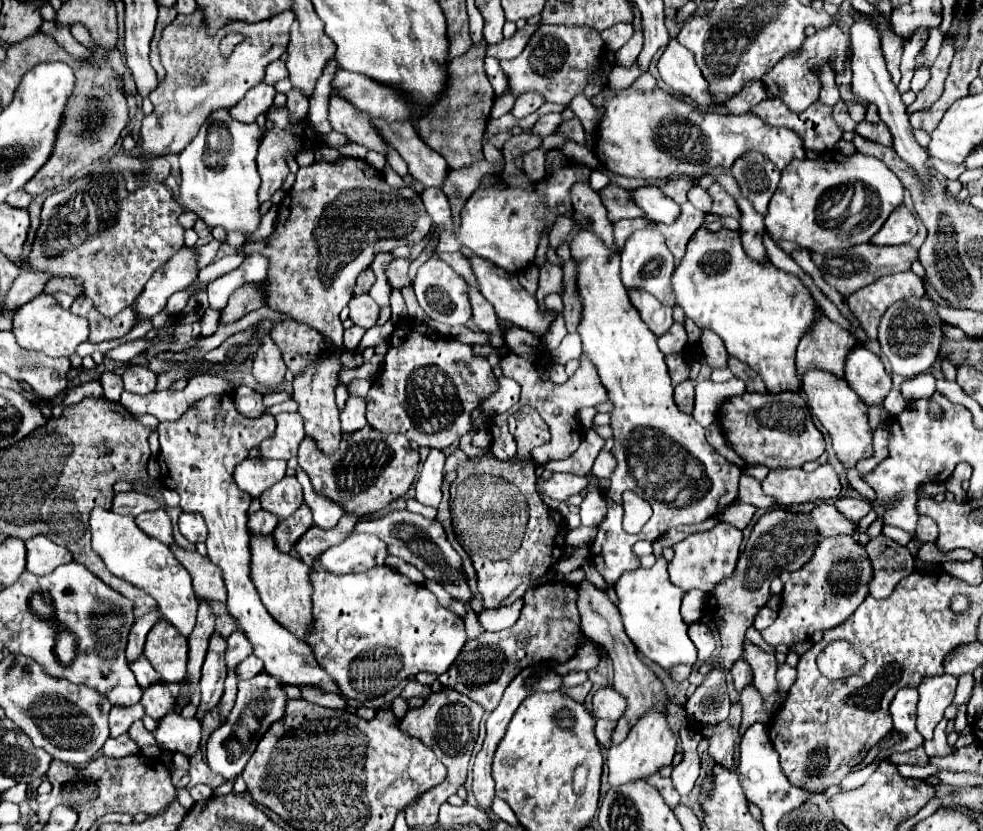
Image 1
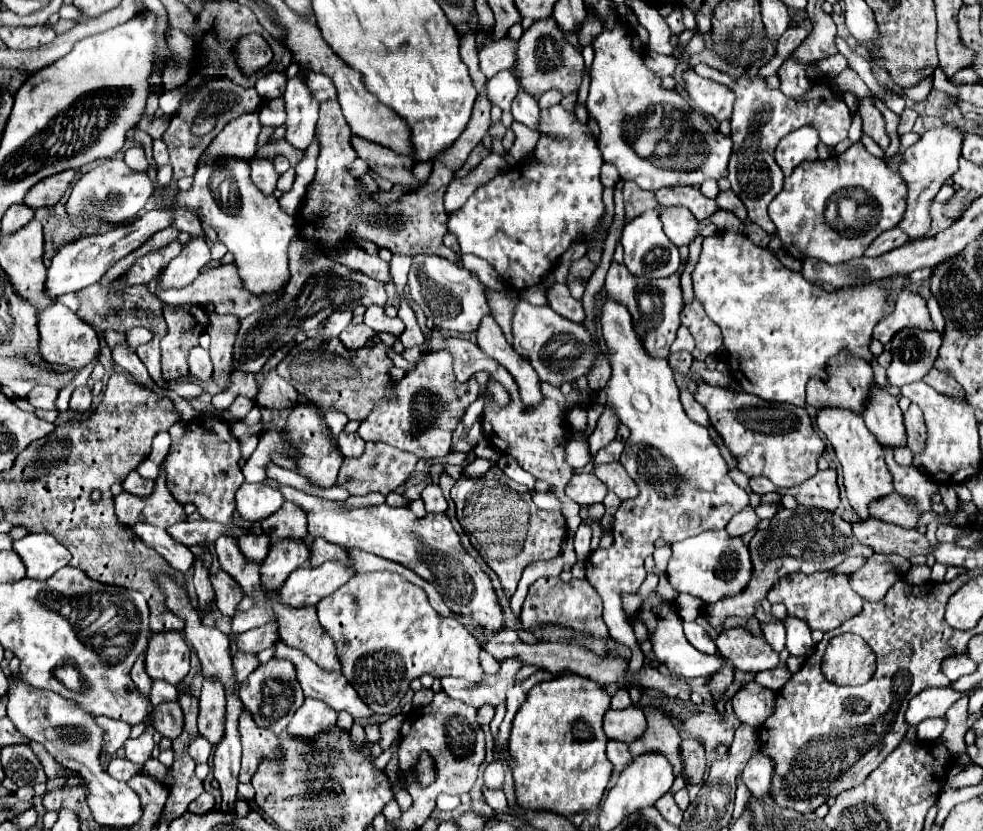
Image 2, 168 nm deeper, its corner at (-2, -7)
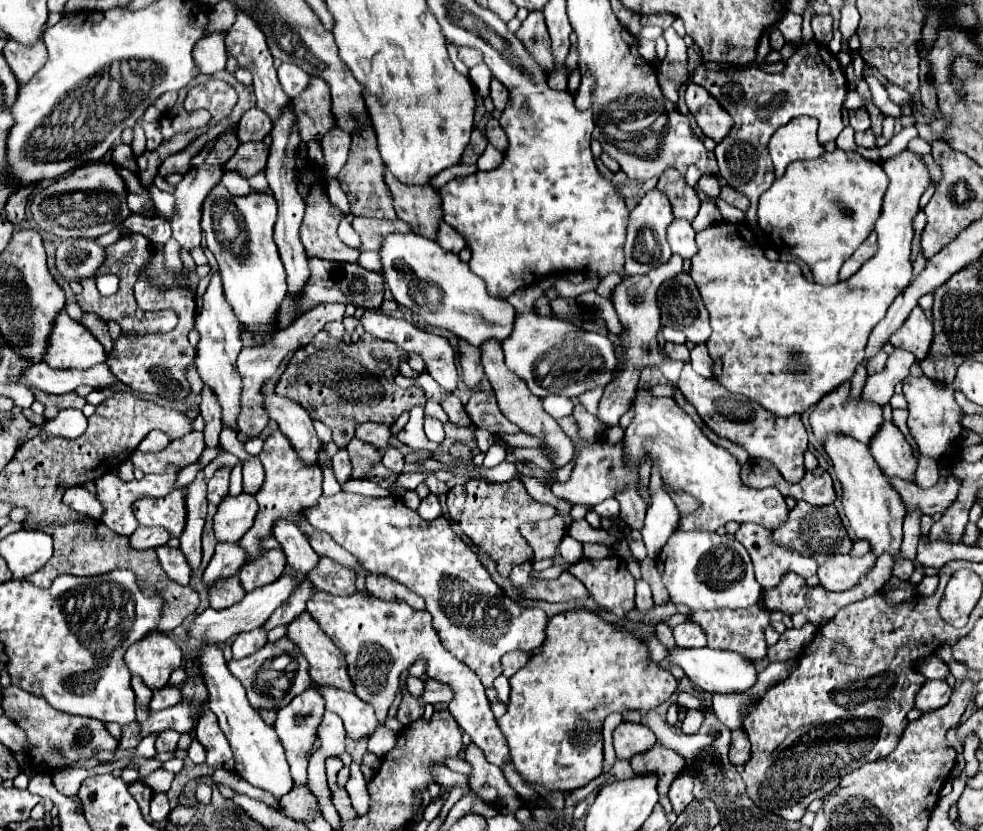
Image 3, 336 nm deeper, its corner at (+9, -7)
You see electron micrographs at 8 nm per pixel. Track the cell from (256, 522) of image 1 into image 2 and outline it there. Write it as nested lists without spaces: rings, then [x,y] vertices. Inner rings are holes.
[[[241,535],[237,539],[237,545],[241,547],[241,553],[249,559],[249,561],[257,561],[261,563],[265,559],[265,555],[269,553],[269,537],[267,535]]]

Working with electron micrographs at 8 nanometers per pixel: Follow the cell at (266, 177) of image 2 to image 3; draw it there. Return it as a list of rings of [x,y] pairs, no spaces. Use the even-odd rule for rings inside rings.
[[[226,171],[222,175],[222,183],[226,185],[226,189],[232,195],[248,195],[248,193],[252,193],[252,189],[248,185],[248,179],[242,177],[238,171]]]

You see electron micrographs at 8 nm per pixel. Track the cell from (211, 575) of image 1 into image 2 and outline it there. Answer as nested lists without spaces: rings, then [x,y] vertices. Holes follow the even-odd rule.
[[[219,571],[217,575],[211,575],[211,583],[213,583],[213,589],[215,589],[215,603],[219,607],[221,613],[233,617],[239,601],[243,599],[243,591],[241,591],[241,585],[237,585],[231,575],[227,575],[225,571]]]

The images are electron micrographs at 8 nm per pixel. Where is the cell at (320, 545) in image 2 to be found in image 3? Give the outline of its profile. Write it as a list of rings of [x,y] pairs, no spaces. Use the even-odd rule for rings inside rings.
[[[320,557],[318,565],[306,575],[316,589],[328,591],[332,595],[352,595],[356,585],[356,573],[338,565],[330,557]]]

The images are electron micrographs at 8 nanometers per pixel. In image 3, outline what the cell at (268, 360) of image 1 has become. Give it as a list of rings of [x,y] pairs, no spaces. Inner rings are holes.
[[[270,393],[264,397],[264,409],[268,417],[278,423],[282,433],[288,435],[300,459],[304,463],[318,463],[320,439],[316,437],[308,411],[300,403],[280,397],[276,393]]]

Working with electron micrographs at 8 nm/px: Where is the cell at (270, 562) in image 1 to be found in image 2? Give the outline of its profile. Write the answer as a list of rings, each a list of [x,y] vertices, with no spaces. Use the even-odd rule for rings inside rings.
[[[285,605],[275,607],[281,641],[289,647],[303,651],[311,661],[327,671],[341,671],[341,663],[335,653],[335,643],[317,619],[315,607],[301,607],[297,611]]]

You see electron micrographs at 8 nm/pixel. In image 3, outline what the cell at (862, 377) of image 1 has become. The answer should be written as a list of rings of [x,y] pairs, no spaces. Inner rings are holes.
[[[884,423],[874,439],[870,439],[870,451],[886,475],[914,481],[916,459],[904,433],[894,423]]]

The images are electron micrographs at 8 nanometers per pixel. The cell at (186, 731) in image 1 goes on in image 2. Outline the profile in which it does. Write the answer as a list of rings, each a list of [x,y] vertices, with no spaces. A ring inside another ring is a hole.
[[[197,737],[191,745],[189,745],[189,755],[195,759],[195,763],[207,763],[209,755],[211,755],[211,743],[205,737]]]

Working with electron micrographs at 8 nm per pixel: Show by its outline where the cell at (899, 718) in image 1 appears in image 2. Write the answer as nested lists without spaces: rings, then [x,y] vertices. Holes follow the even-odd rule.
[[[951,685],[947,687],[933,687],[933,689],[925,689],[919,695],[915,695],[909,701],[907,707],[907,723],[911,727],[917,727],[923,719],[927,717],[943,717],[945,711],[961,697],[959,691],[953,691]]]

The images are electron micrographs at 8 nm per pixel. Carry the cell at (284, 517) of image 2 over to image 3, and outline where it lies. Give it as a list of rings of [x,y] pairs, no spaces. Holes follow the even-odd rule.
[[[278,519],[272,527],[272,535],[282,545],[282,551],[288,557],[288,565],[292,565],[298,573],[306,575],[314,563],[318,563],[316,551],[310,547],[306,535],[288,519]]]

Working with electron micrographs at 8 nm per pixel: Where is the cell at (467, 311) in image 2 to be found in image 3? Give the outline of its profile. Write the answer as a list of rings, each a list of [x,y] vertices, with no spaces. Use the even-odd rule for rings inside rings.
[[[392,233],[384,237],[380,257],[394,299],[416,313],[424,323],[446,329],[470,345],[480,345],[490,337],[502,341],[510,335],[514,307],[504,299],[490,297],[484,281],[474,275],[468,263],[462,263],[456,253],[444,251],[436,241],[422,235]]]

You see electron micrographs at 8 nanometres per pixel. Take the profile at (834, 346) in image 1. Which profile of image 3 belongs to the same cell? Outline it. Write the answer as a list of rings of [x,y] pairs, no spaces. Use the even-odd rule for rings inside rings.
[[[850,381],[842,383],[840,387],[836,387],[834,391],[830,391],[828,395],[824,395],[824,397],[816,403],[816,407],[812,409],[810,427],[812,427],[812,431],[814,431],[814,435],[816,435],[816,439],[818,439],[820,443],[824,441],[824,437],[826,437],[828,433],[842,433],[842,435],[850,435],[850,437],[854,437],[854,439],[858,439],[858,441],[862,441],[862,443],[868,443],[868,441],[874,437],[876,429],[884,423],[884,419],[882,419],[882,409],[880,409],[876,403],[868,401],[868,399],[852,397],[852,395],[850,395],[850,387],[852,387]]]

